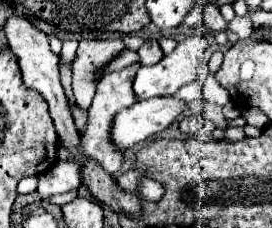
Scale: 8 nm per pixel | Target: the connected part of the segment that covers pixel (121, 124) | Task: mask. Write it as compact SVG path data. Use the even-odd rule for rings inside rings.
M155 97L155 99L137 101L133 107L123 109L123 111L119 111L119 113L115 115L111 137L115 139L115 145L117 145L117 147L129 149L129 147L133 147L135 143L145 141L145 139L153 137L155 133L167 129L173 121L177 121L179 117L183 117L187 111L191 113L191 107L189 107L185 101L175 99L175 97Z

